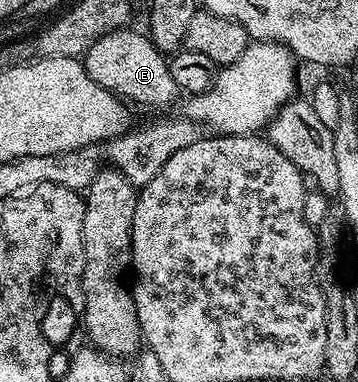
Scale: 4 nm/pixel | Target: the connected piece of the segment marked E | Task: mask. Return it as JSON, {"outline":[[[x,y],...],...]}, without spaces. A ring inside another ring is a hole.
{"outline":[[[132,28],[108,31],[91,44],[83,57],[87,76],[103,88],[134,107],[146,106],[149,110],[161,110],[179,98],[179,91],[171,76],[169,58],[160,54],[148,33]]]}

